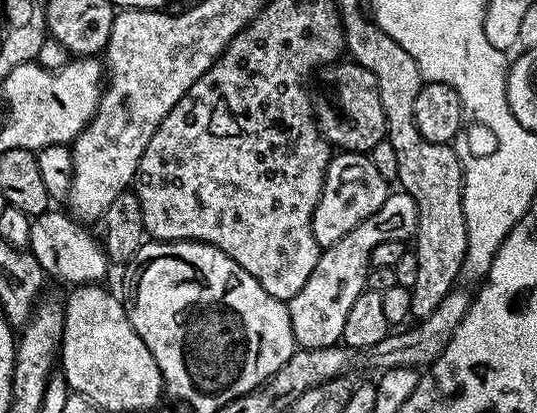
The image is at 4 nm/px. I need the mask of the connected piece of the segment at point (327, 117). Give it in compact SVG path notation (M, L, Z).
M337 61L327 67L319 68L316 79L316 91L312 95L312 114L316 117L316 128L324 134L324 140L340 151L358 151L370 153L374 145L385 142L386 113L382 113L382 97L378 97L378 81L370 69L360 67L354 61Z

